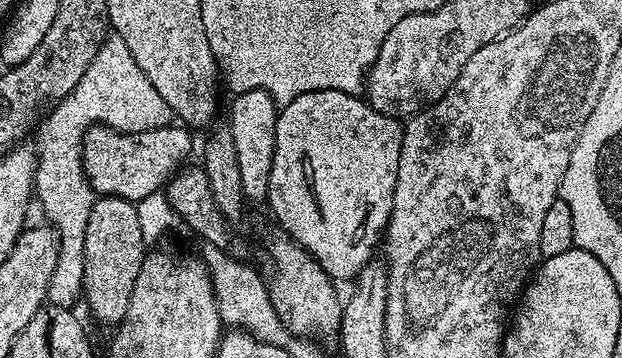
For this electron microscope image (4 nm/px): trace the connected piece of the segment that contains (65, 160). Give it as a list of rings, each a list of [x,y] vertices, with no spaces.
[[[111,34],[106,37],[106,40],[100,46],[100,50],[96,54],[96,58],[92,58],[92,66],[88,66],[84,70],[84,74],[80,78],[80,82],[76,82],[76,86],[71,92],[64,97],[63,100],[57,101],[49,109],[50,117],[46,121],[39,123],[36,128],[36,136],[38,132],[38,148],[36,147],[36,163],[34,166],[34,196],[42,203],[42,212],[47,216],[49,227],[53,228],[58,233],[58,257],[56,258],[56,270],[52,270],[52,278],[48,282],[48,290],[46,291],[46,299],[53,307],[56,308],[69,308],[75,307],[74,303],[83,299],[82,294],[82,279],[84,278],[84,234],[86,233],[86,227],[88,226],[88,214],[92,210],[94,201],[96,199],[96,193],[93,186],[90,185],[90,180],[86,176],[86,171],[82,165],[82,138],[86,134],[87,128],[91,124],[105,124],[108,128],[114,128],[117,132],[147,132],[148,130],[156,130],[157,128],[167,127],[171,123],[172,113],[168,102],[164,102],[164,98],[160,98],[160,93],[156,91],[156,86],[152,86],[152,82],[148,82],[148,78],[144,74],[144,70],[140,70],[140,66],[136,66],[136,58],[132,58],[132,54],[128,50],[128,46],[124,46],[124,38],[117,34]]]

